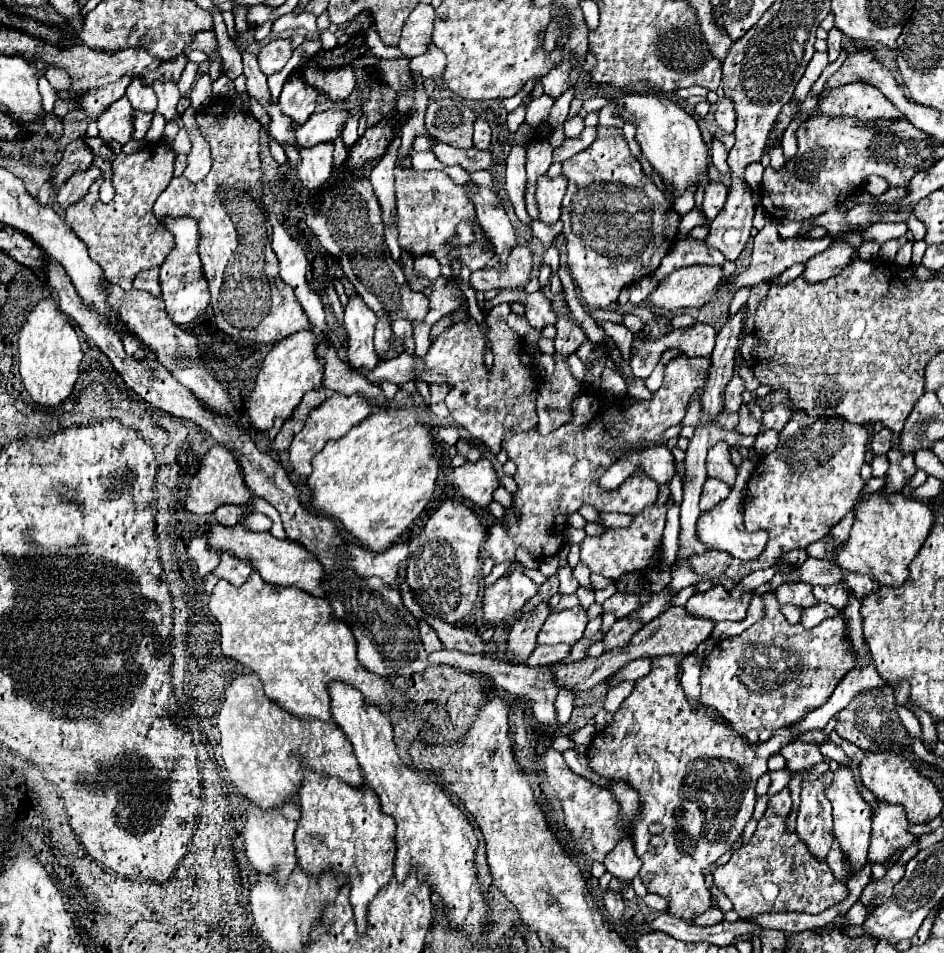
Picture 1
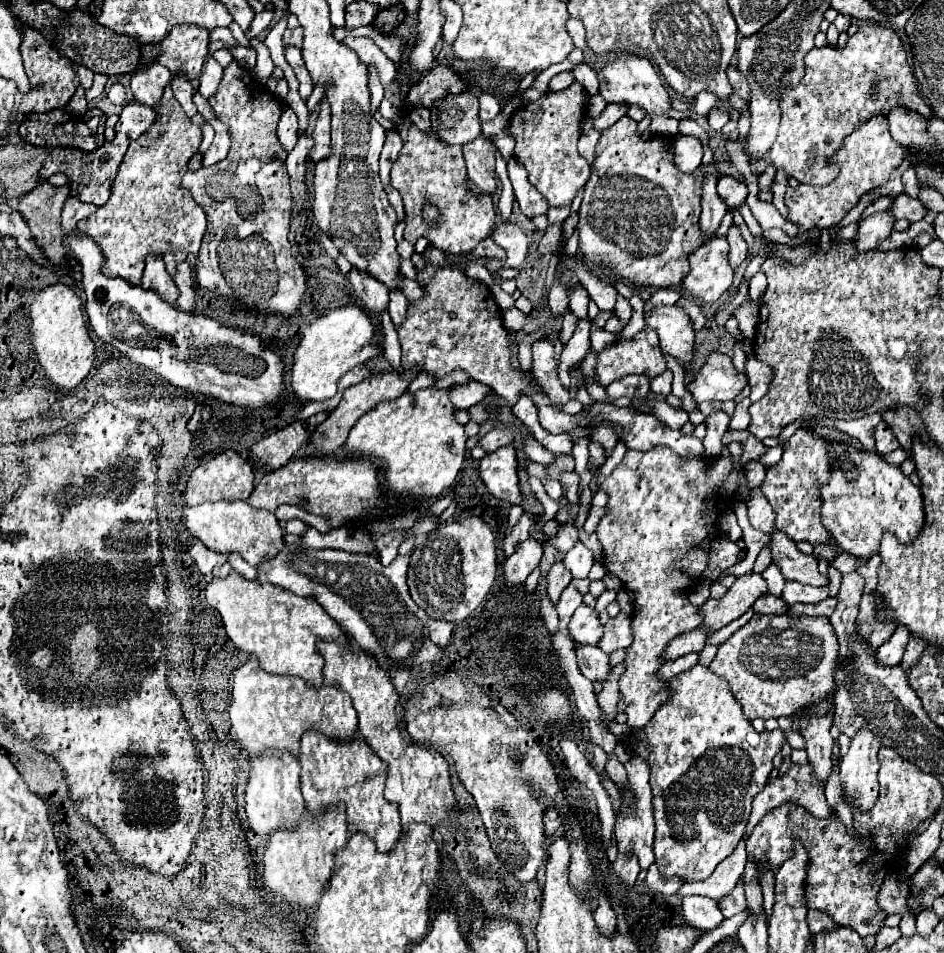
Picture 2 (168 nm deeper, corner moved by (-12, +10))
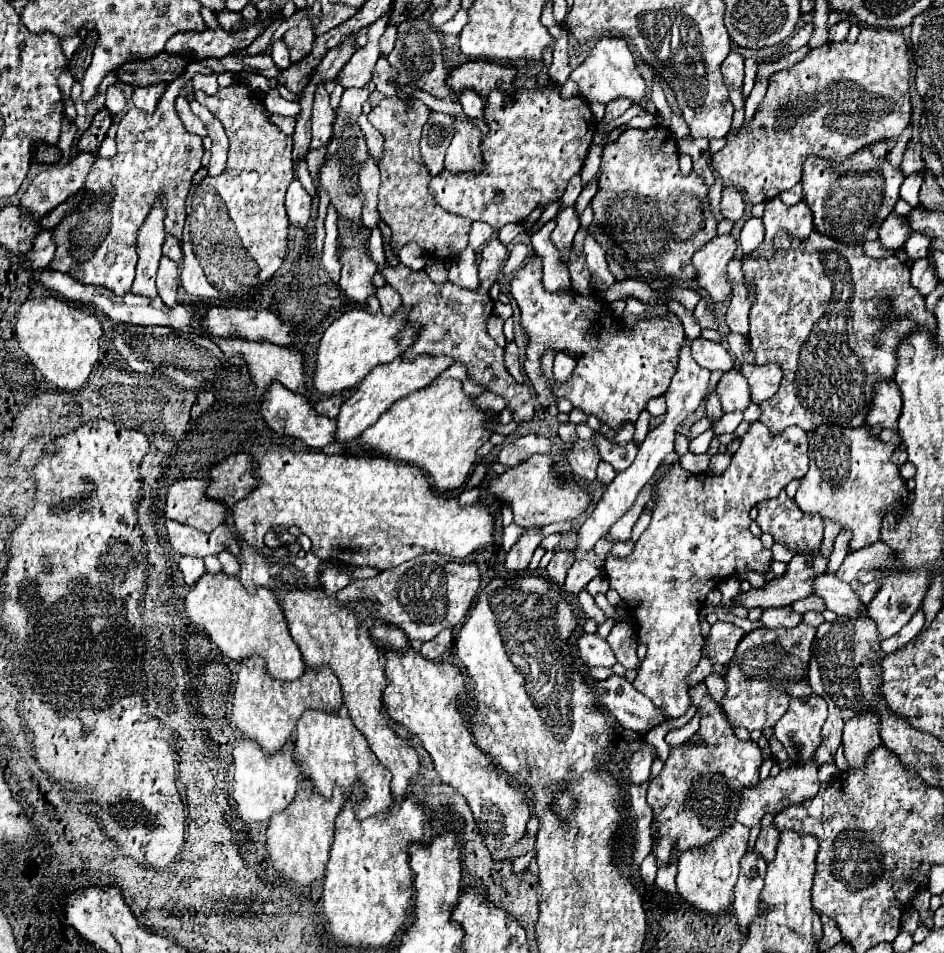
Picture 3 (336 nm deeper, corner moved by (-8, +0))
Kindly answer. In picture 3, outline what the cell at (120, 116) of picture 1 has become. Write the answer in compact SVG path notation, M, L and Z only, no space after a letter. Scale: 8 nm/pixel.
M109 86L109 90L107 90L105 96L107 96L105 106L107 106L107 110L109 110L111 114L117 114L117 112L121 112L121 110L125 108L125 96L123 96L121 88Z

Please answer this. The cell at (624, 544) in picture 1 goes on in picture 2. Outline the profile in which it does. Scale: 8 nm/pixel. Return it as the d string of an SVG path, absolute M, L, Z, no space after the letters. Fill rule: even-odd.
M749 436L743 442L743 452L741 458L735 460L733 456L729 458L717 458L717 460L679 460L679 456L665 446L655 446L649 452L637 452L637 450L627 450L623 456L621 464L613 470L613 474L603 482L603 490L609 492L609 508L611 512L599 522L597 526L597 536L603 546L603 562L611 574L615 574L627 590L635 594L633 598L633 616L631 616L631 628L633 628L633 644L627 650L625 658L625 674L619 678L619 692L623 696L623 702L627 706L627 726L635 732L645 728L645 724L653 718L653 712L669 700L673 694L669 688L667 680L661 680L659 668L663 666L663 654L667 644L681 636L687 634L703 622L703 616L697 606L693 606L687 598L689 590L699 584L703 570L709 564L709 550L711 542L719 536L719 520L727 510L733 510L733 502L729 496L721 494L723 484L729 478L729 472L737 472L737 490L735 496L741 496L743 502L749 500L751 488L747 486L745 478L745 468L753 460L761 460L761 456L767 452L765 444L757 440L755 436ZM715 500L715 506L709 506L707 502Z

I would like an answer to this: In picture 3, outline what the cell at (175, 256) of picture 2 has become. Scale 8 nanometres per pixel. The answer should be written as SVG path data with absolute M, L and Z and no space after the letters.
M167 236L165 244L163 244L163 256L171 258L173 262L181 262L183 260L183 250L181 250L181 242L177 242L177 238Z

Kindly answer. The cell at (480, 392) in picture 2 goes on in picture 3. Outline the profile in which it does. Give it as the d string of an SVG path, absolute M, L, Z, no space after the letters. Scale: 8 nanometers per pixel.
M483 392L481 396L475 398L475 406L479 410L487 410L491 414L499 414L503 408L505 408L505 400L497 394L491 394L491 392Z

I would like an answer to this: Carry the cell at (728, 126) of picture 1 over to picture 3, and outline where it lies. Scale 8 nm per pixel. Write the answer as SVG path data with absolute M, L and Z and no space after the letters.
M731 52L721 64L721 74L729 90L739 90L743 86L743 56Z

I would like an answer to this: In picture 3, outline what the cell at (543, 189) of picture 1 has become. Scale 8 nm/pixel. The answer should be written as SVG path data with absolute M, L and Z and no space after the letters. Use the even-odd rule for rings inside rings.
M517 78L515 80L515 88L517 88L515 102L513 102L513 98L507 98L507 94L503 94L499 90L495 90L487 98L485 122L489 124L491 134L481 144L485 170L483 170L483 174L477 174L477 176L473 176L473 174L451 174L449 170L443 170L441 174L437 174L433 178L433 182L429 184L429 192L433 194L435 202L441 208L445 208L451 214L469 218L471 222L481 220L493 228L501 228L509 222L523 222L523 218L527 218L533 208L537 208L537 206L545 208L547 204L555 202L563 196L569 180L573 176L577 176L583 168L583 160L587 156L587 150L589 150L591 140L595 136L595 130L597 130L597 120L591 114L585 98L573 96L569 100L563 100L553 86L557 86L557 84L535 88L533 78ZM497 188L503 192L501 202L495 202L495 190Z

